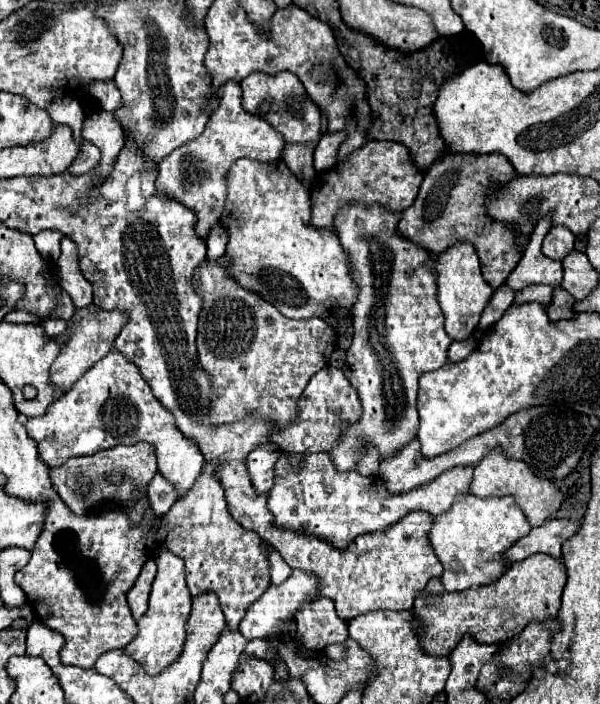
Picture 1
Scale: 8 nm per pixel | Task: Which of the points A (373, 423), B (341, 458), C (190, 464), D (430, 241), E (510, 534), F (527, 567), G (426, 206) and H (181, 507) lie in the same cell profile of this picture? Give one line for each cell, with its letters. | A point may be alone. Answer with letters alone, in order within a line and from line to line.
A B
C
D G
E
F
H

